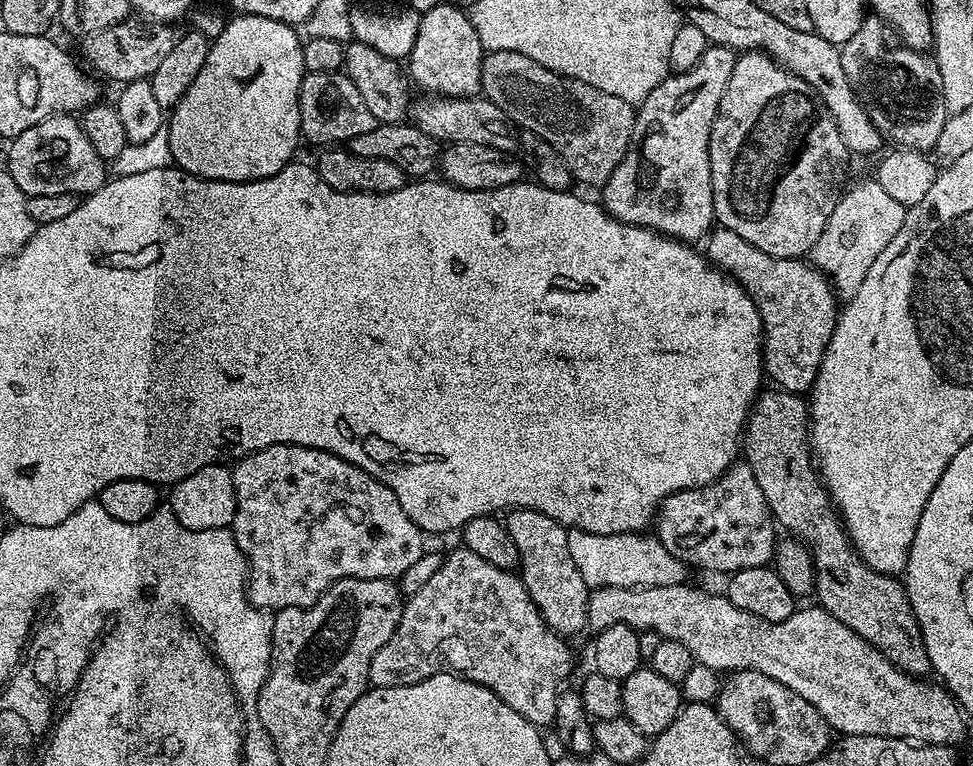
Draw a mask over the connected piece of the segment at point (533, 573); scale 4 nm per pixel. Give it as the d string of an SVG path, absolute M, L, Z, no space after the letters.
M518 508L507 513L506 527L514 546L518 546L518 575L540 616L561 638L576 636L588 624L588 583L578 574L574 558L570 558L569 529L541 512Z

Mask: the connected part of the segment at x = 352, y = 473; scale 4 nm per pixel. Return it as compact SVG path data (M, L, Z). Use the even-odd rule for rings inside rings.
M275 444L241 456L232 468L236 513L230 531L248 564L246 595L256 608L309 608L331 584L345 578L395 581L426 551L425 533L402 510L402 502L378 478L310 446Z

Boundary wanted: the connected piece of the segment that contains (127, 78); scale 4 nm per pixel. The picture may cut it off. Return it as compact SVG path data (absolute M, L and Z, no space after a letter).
M132 14L128 19L106 30L98 30L83 37L79 44L85 58L88 59L87 67L93 73L101 72L102 75L109 76L112 80L120 80L119 83L125 85L132 80L151 78L154 70L158 70L160 63L166 59L166 54L174 50L178 35L177 29L174 29L172 24L159 24L156 20Z

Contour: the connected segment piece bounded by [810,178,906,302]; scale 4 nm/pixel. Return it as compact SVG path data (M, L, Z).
M868 178L850 188L834 206L834 214L830 214L822 230L822 238L814 242L810 253L811 264L832 281L837 297L844 302L858 294L858 286L862 286L862 278L866 278L870 266L874 266L878 254L894 242L894 234L898 234L904 225L906 211L903 204L894 202L894 198L878 186L875 178Z

